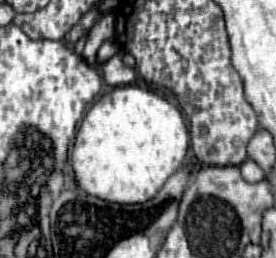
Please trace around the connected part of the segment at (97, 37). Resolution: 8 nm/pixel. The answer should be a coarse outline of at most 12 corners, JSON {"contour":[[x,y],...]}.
{"contour":[[101,19],[85,39],[83,59],[97,61],[97,49],[113,35],[113,23]]}

